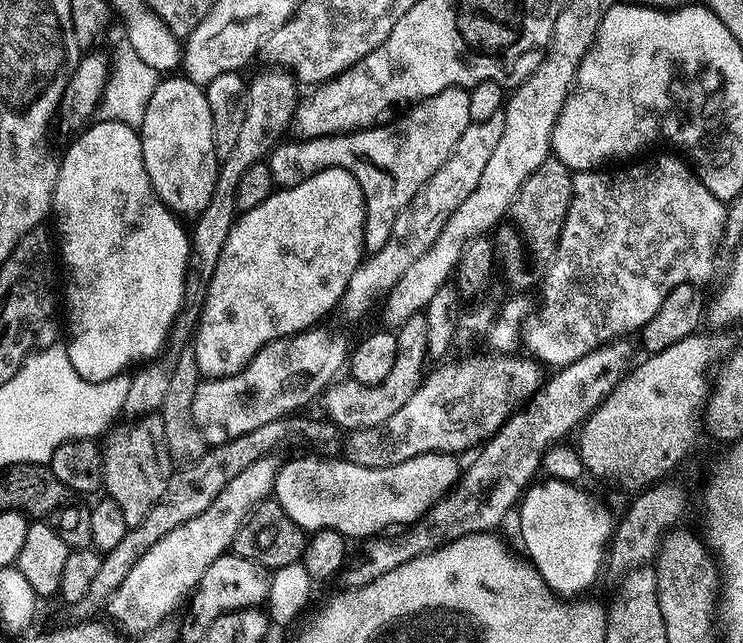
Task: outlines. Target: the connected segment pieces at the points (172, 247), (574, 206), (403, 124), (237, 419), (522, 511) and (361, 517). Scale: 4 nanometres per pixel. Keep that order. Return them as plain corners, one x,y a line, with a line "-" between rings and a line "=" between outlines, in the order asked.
97,119
77,136
80,137
60,156
51,210
54,220
56,216
58,256
63,271
68,271
68,285
62,288
63,303
68,303
66,347
74,370
82,378
106,382
121,375
127,364
155,357
165,345
175,315
182,307
189,233
180,225
183,223
176,213
156,197
140,153
142,142
137,129
117,120
=
652,156
645,164
629,163
627,166
616,166
613,167
616,168
613,172
593,170
572,173
572,197
562,226
560,241
556,243
554,258
549,262
538,285
540,305
537,308
535,305
534,311
528,316
522,327
522,344
529,348
527,351
541,365
563,366
570,362
578,362
578,358
590,354
601,344
610,344
617,338
624,338
627,332
639,333
644,324
650,322
650,318
654,318
654,314
658,314
658,306
662,306
662,302
666,302
666,294
670,294
670,290
674,290
674,286
683,284
704,286
704,283
711,278
712,271
716,268
716,251
719,250
720,244
722,245
722,241
725,239
726,204
714,194
710,194
710,190
706,190
706,186
696,175
687,159
676,156
=
447,88
411,105
405,112
408,112
405,116
395,117
396,124
388,122
374,128
341,132
339,136
285,139
276,144
266,157
273,185
277,189
298,186
298,182
331,168
341,168
354,174
364,195
364,247
369,253
382,250
382,246
386,246
386,238
390,238
390,230
394,230
394,218
398,218
410,198
422,190
434,170
450,158
454,146
458,146
458,138
462,138
473,124
470,91
466,88
=
324,326
310,328
306,332
299,332
286,338
278,338
262,346
262,350
258,350
258,354
254,354
254,358
250,358
250,362
238,374
223,376
217,380
201,379
198,390
194,390
192,403
194,426
198,426
205,445
215,446
238,438
242,434
250,434
250,430
258,430
258,426
266,426
266,422
287,418
297,410
304,410
316,395
317,399
341,375
339,372
345,367
349,355
350,344
342,337
327,332
=
546,478
533,483
521,497
516,515
520,536
534,569
557,595
571,597
581,595
596,578
600,564
604,562
606,549
614,531
614,518
600,504
594,504
582,490
571,481
=
423,452
394,466
371,468
358,466
343,458
331,460
328,456
296,456
277,469
274,499
305,533
311,534
329,528
342,533
346,538
371,538
393,526
411,526
427,514
460,479
462,464
460,468
456,460
459,459
450,452

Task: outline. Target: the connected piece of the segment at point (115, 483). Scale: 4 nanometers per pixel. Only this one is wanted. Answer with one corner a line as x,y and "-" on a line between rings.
149,414
135,422
137,424
117,423
107,433
102,444
104,453
102,488
107,499
118,502
118,510
122,510
122,518
126,518
129,528
138,526
138,522
142,522
142,518
150,514
150,506
154,506
154,502
162,498
162,490
166,490
166,482
170,475
169,461
156,460
157,433
160,432
159,419

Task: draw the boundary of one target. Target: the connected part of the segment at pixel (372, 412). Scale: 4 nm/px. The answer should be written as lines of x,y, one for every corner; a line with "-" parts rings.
423,314
407,320
398,329
396,341
398,358
394,358
394,366
390,369
390,374
384,381
378,382
378,386
362,386
362,382
344,378
333,383
323,393
322,401
324,400
324,406
328,410
327,419
335,424
337,429
351,430
378,426
378,422
386,422
390,414
402,410
402,406
406,406
408,399
414,395
414,390
418,390
426,375
424,363
429,363
430,360
426,340
426,318

